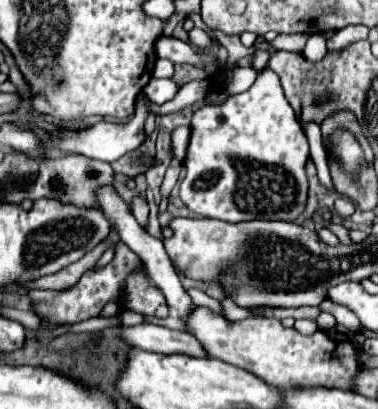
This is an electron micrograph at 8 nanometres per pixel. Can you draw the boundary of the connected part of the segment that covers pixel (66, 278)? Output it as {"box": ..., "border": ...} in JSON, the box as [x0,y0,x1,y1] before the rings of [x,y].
{"box":[25,240,109,290],"border":[[[103,240],[99,242],[91,252],[87,252],[81,260],[77,260],[75,264],[71,264],[69,268],[63,268],[47,278],[39,278],[39,280],[34,280],[33,282],[26,282],[25,288],[31,289],[41,289],[41,290],[63,290],[63,288],[69,288],[73,286],[83,272],[87,272],[89,268],[93,268],[97,264],[97,260],[101,258],[101,254],[109,248],[109,240]]]}

